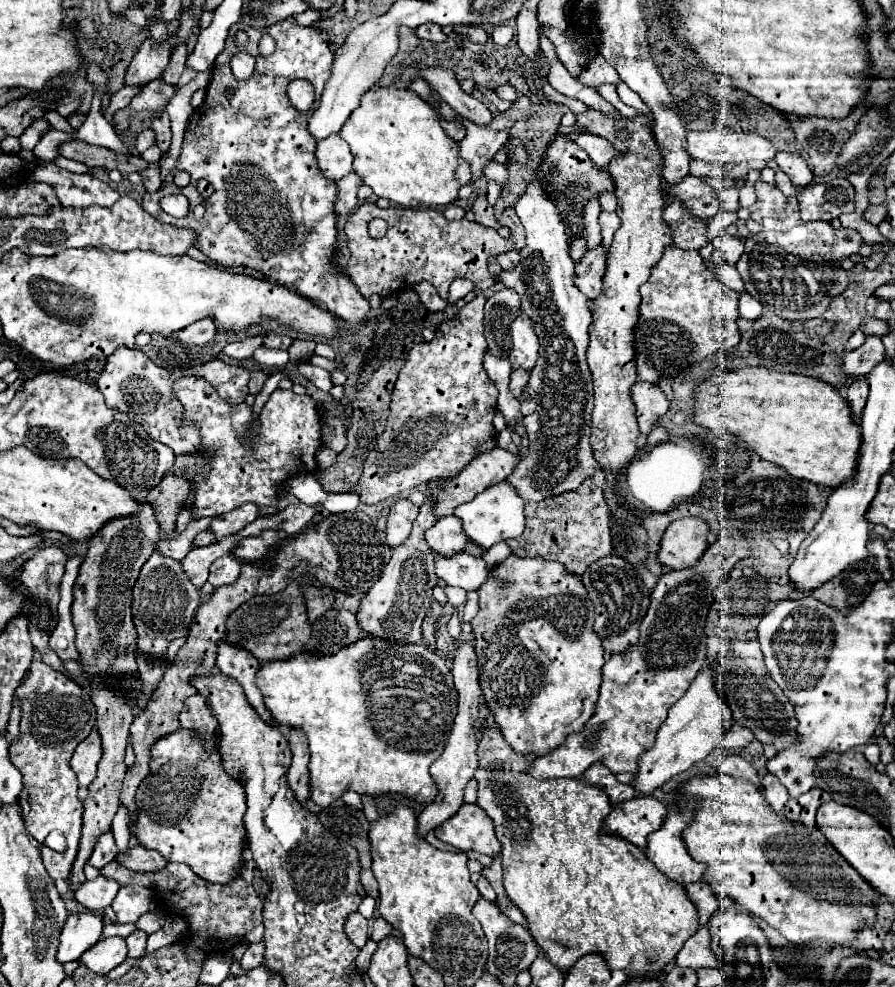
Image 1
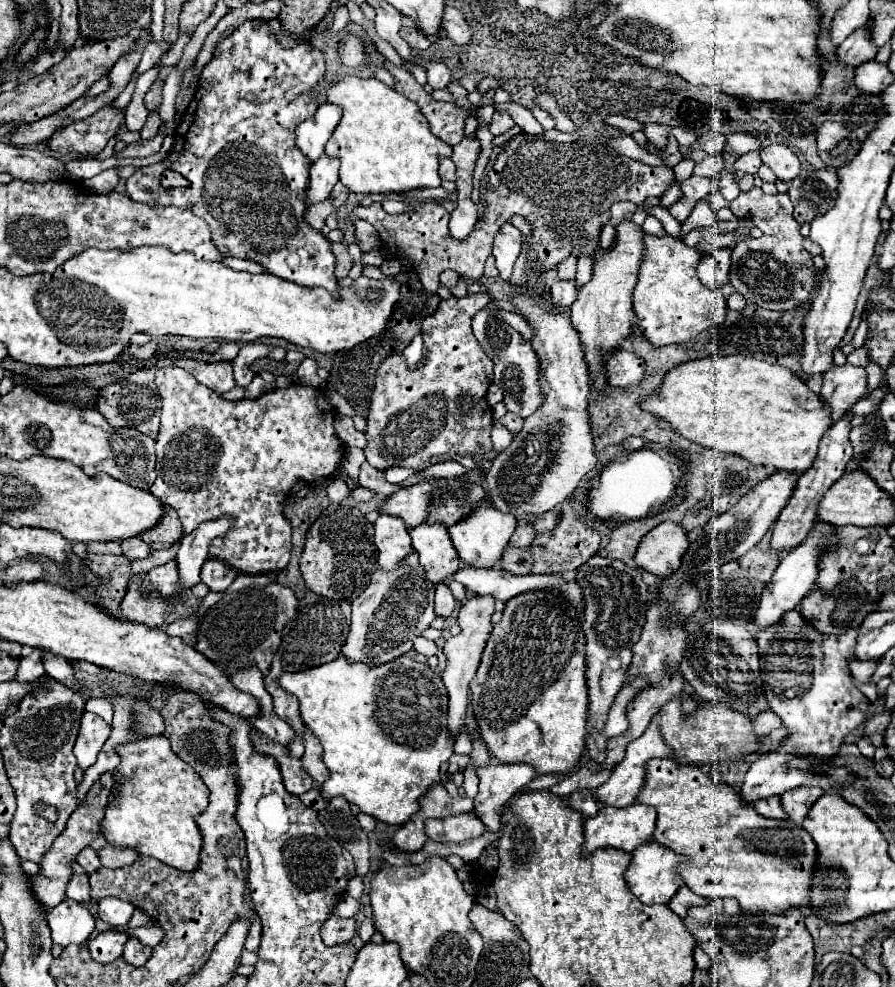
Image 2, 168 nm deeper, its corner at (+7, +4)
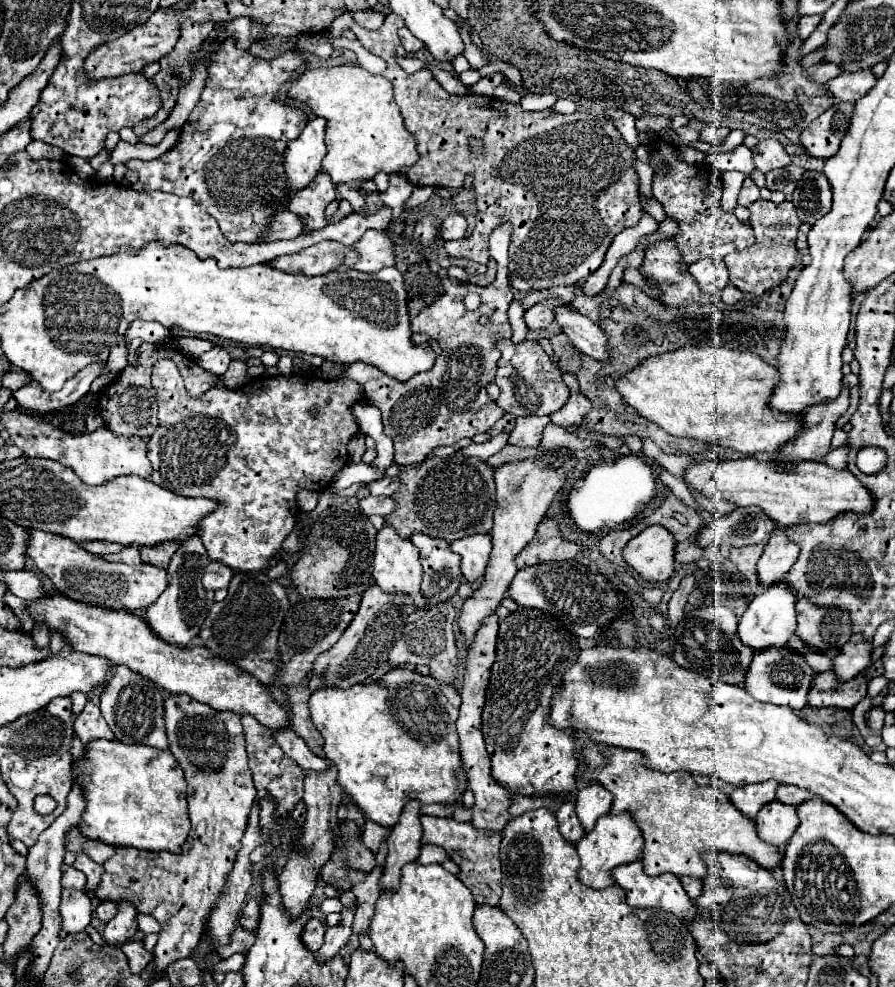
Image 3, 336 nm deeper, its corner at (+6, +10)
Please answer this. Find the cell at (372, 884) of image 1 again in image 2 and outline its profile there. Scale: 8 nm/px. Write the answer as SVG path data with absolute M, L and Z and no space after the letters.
M353 876L349 882L347 882L347 894L353 896L353 898L361 898L363 896L363 878L361 876Z

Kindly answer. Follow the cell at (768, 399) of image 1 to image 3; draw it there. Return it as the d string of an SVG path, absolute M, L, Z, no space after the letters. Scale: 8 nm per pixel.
M682 346L678 350L650 356L642 364L628 370L618 382L616 390L620 392L622 400L630 404L642 418L658 424L672 436L694 438L710 444L720 444L732 448L742 454L754 452L774 452L782 448L800 428L798 416L788 416L782 412L772 412L766 402L772 394L772 386L776 386L776 370L774 366L766 364L760 356L740 350L728 350L718 346Z

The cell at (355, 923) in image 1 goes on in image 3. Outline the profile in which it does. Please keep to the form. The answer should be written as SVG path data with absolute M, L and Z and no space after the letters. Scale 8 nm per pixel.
M316 918L308 920L308 924L306 924L304 930L302 930L304 946L306 946L310 952L316 952L316 950L322 946L322 942L324 942L324 932L326 932L326 926L324 926L320 920L316 920Z

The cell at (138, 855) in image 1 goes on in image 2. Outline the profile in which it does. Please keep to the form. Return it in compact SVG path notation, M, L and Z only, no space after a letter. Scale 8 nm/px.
M105 846L99 850L101 864L105 868L123 868L133 864L139 858L139 852L133 848L121 848L121 846Z

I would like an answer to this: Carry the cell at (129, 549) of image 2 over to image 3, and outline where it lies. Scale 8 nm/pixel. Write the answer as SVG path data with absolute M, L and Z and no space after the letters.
M82 542L82 548L86 548L94 556L104 556L108 552L120 552L124 550L122 544L108 544L108 542Z

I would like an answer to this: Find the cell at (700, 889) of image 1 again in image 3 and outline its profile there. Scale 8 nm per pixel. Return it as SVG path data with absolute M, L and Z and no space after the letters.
M680 876L680 882L686 890L686 894L690 898L698 898L700 892L702 892L702 880L700 878L692 878L692 876Z

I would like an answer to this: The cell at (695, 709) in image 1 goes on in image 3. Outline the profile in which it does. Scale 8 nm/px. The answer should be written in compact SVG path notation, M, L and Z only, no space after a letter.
M590 784L586 788L580 788L576 794L576 816L580 820L580 826L584 832L590 832L596 824L596 820L604 814L608 814L612 804L612 794L606 792L600 784Z

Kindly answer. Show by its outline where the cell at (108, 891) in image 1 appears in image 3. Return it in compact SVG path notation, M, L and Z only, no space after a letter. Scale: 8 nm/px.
M62 866L62 886L64 888L76 888L76 890L84 890L84 880L86 876L76 870L74 866Z

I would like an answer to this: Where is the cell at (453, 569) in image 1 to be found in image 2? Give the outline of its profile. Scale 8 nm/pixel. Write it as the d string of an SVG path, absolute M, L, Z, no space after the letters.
M465 566L461 570L457 570L453 576L453 580L461 582L467 590L471 590L473 594L489 594L501 602L507 602L509 598L513 598L515 594L523 594L527 590L549 590L549 588L555 588L555 590L563 590L563 594L567 594L567 598L571 598L573 606L583 606L583 594L581 594L581 588L575 580L565 580L563 576L557 576L557 574L531 574L531 576L515 576L515 574L509 574L501 568L475 568L475 566Z

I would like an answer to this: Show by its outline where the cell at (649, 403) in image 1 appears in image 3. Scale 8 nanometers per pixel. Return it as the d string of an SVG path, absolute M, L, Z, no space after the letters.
M558 306L558 308L554 308L554 322L562 328L562 332L572 340L572 344L580 352L584 352L596 360L608 358L608 352L606 352L608 338L604 336L604 332L600 332L600 328L596 328L596 324L590 318L578 314L566 306L564 308Z

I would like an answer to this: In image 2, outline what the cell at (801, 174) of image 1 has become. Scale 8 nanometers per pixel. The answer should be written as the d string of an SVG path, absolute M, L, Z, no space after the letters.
M765 146L761 150L761 160L785 182L791 182L801 172L799 158L787 146Z

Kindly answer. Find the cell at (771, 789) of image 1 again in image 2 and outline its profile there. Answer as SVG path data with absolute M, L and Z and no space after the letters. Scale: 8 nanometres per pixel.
M769 796L769 798L755 800L751 806L755 808L755 812L759 812L765 818L787 818L787 814L781 808L779 796Z

